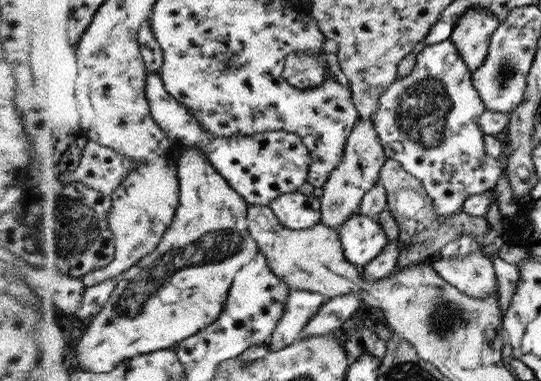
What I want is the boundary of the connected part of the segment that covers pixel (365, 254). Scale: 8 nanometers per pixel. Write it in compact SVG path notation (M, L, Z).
M352 215L343 227L338 227L340 243L347 259L357 267L369 265L388 246L388 236L376 218Z

